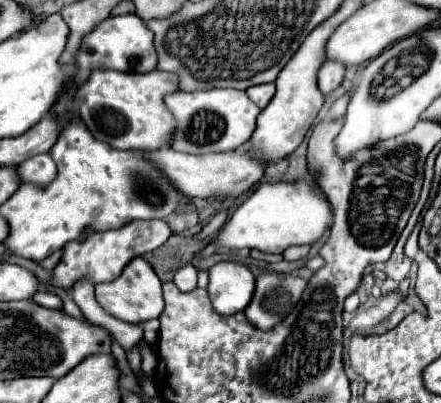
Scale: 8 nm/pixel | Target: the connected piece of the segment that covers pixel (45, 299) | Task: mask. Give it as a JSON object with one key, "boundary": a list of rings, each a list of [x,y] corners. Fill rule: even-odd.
{"boundary":[[[37,291],[33,297],[31,297],[35,303],[39,303],[41,307],[49,307],[49,309],[61,309],[61,299],[53,293],[45,293],[45,291]]]}

